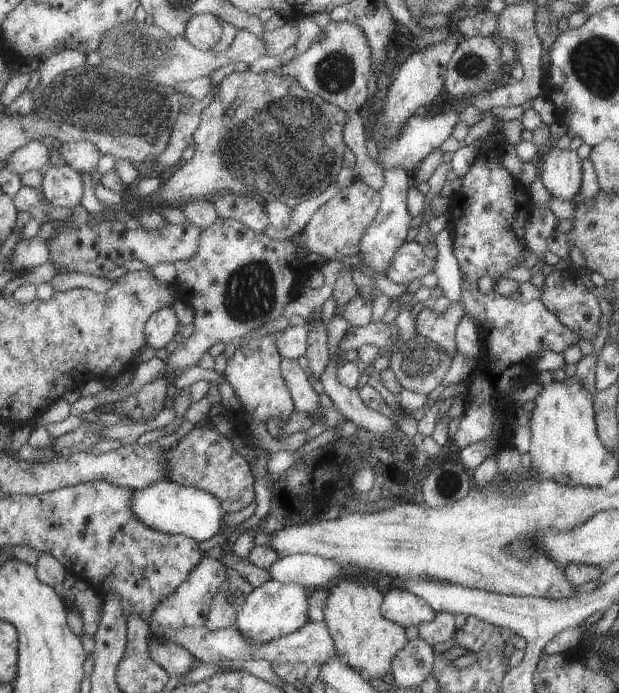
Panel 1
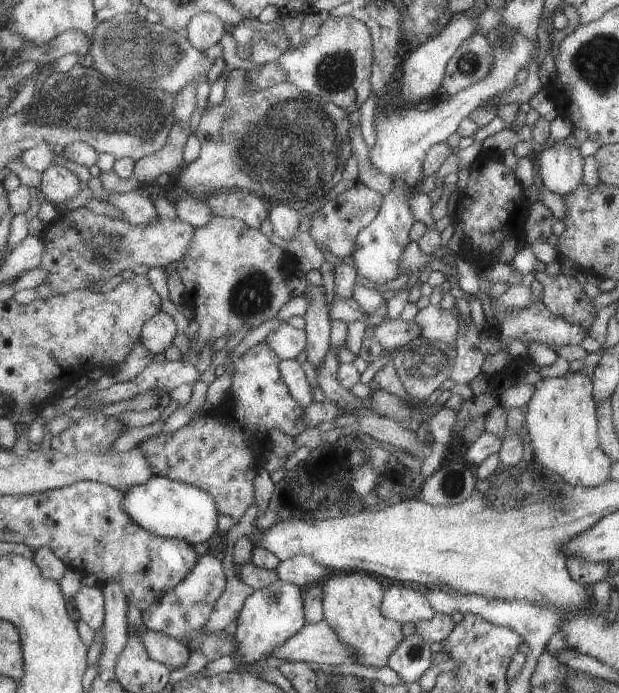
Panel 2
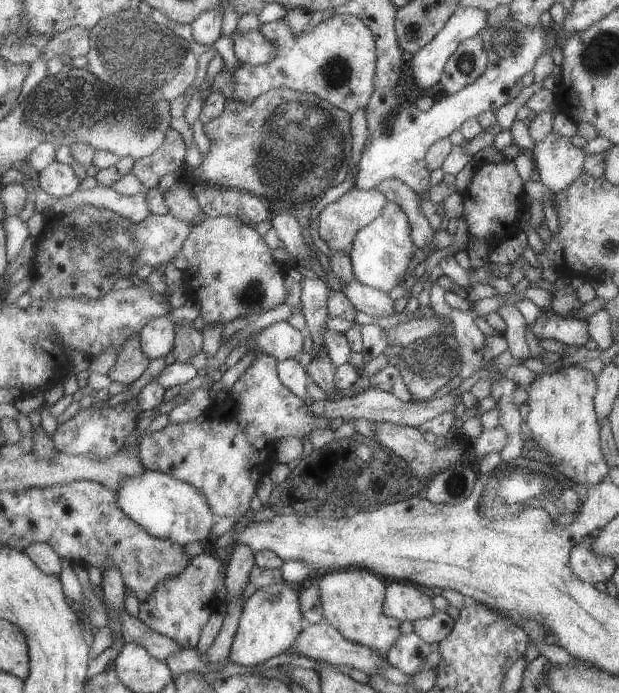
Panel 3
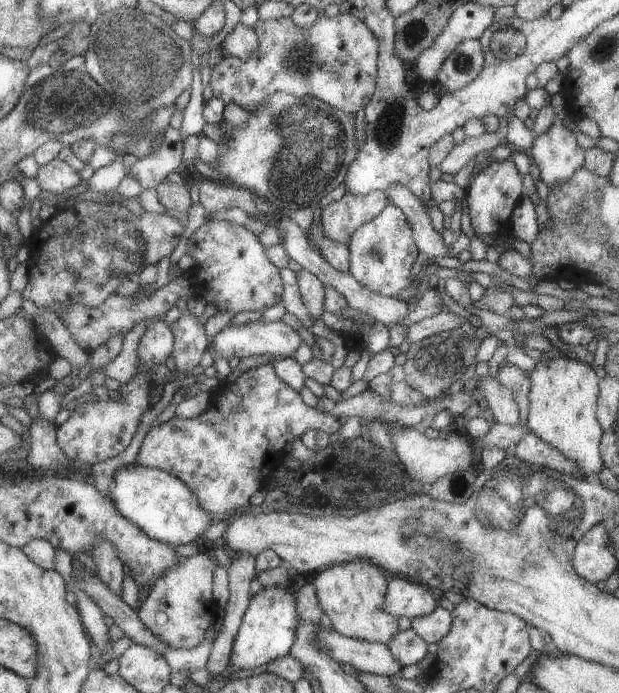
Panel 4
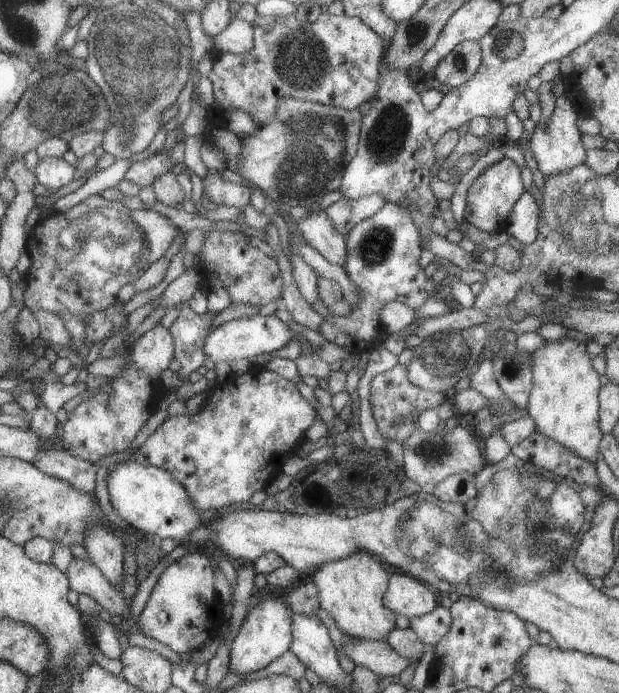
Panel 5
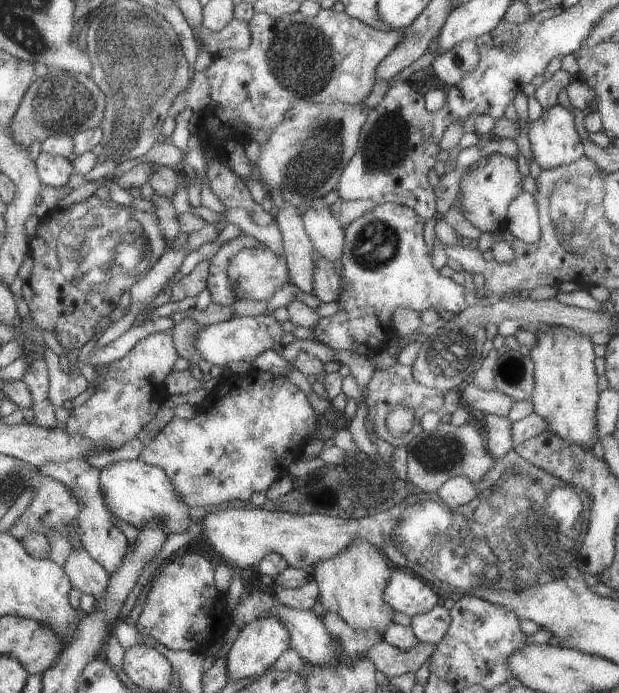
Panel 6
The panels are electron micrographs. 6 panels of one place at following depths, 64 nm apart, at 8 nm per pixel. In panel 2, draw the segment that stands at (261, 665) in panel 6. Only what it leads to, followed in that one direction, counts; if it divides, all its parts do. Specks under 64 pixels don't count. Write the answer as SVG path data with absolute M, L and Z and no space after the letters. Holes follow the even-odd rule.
M280 580L271 582L268 586L255 589L245 600L236 616L232 627L233 638L237 642L235 662L251 664L254 661L267 658L271 648L283 644L289 636L293 636L299 628L306 624L303 612L304 594L298 585Z

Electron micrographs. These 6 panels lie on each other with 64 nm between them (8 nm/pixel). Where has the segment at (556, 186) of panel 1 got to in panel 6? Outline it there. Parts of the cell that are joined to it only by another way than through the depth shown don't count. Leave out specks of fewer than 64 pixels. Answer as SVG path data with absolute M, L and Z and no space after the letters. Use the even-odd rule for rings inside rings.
M557 103L547 109L543 108L536 120L527 123L527 128L532 157L541 169L569 164L584 154L582 139L574 125L574 116L570 110Z

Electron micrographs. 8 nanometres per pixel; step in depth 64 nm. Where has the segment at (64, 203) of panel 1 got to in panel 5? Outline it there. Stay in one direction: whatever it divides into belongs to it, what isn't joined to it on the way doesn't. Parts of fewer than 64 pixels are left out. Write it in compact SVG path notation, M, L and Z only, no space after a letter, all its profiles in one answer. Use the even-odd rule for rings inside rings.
M61 157L38 159L35 167L37 182L49 190L57 190L77 177L77 170Z

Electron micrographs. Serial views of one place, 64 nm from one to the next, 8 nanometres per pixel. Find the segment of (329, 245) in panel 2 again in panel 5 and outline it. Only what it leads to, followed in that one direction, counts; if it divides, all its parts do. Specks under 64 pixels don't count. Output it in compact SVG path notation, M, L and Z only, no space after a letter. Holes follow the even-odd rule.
M367 195L361 199L348 199L343 196L324 211L331 219L333 228L345 236L360 220L374 215L385 204L379 195Z

